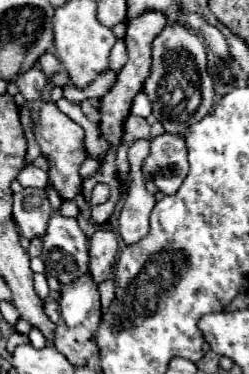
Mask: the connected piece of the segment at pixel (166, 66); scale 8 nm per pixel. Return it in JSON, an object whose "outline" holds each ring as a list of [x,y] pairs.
{"outline":[[[167,21],[167,27],[155,37],[153,41],[153,65],[151,73],[143,83],[143,93],[153,103],[153,115],[159,123],[163,123],[167,133],[183,133],[187,127],[199,123],[213,107],[213,81],[207,73],[207,57],[205,57],[205,43],[199,35],[193,35],[183,23]]]}

